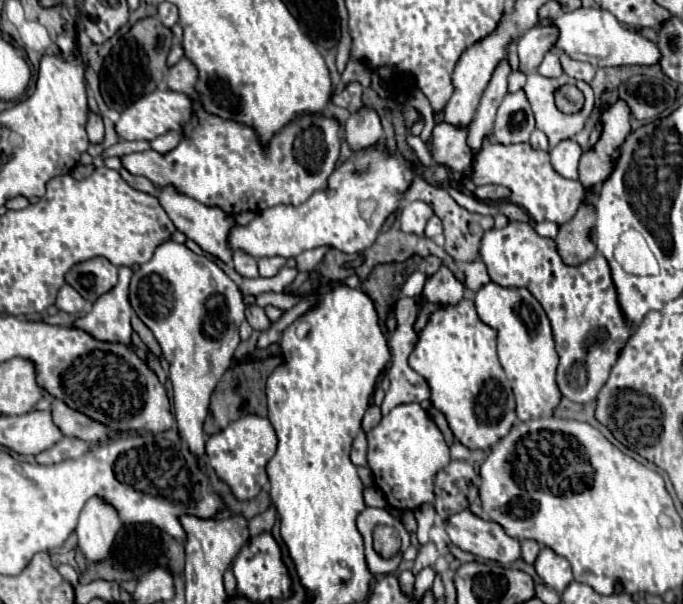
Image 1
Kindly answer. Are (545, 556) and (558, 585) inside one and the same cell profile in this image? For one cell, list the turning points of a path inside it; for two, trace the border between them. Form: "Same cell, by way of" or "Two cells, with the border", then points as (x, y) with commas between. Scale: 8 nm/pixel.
Same cell, by way of (556, 565)

